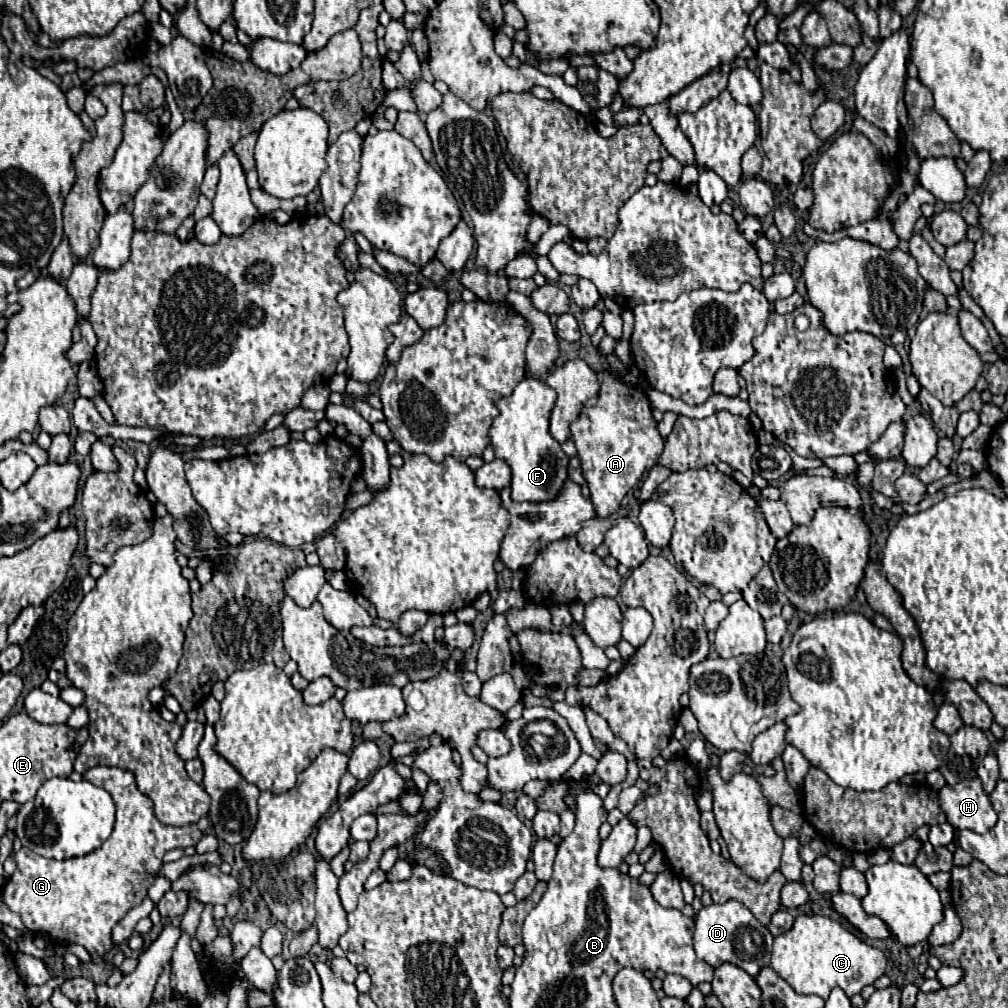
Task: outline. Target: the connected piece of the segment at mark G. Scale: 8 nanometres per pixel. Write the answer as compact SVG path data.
M115 766L89 768L83 778L105 788L117 806L117 820L111 836L91 854L69 860L47 860L29 848L15 852L17 870L3 886L3 902L17 912L23 924L51 944L81 944L89 952L107 954L111 950L113 926L147 896L163 854L173 848L195 846L203 832L197 824L167 826L157 820L151 798L139 792L131 770Z

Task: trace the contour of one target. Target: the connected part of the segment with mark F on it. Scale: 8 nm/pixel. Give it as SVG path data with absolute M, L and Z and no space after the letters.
M525 376L513 388L513 392L509 396L495 402L495 406L499 410L499 416L493 420L493 426L491 426L491 444L495 448L495 456L507 460L509 466L511 466L511 474L513 474L511 476L511 498L515 502L553 500L561 492L561 488L567 480L567 460L569 460L569 456L561 450L559 442L549 434L549 416L551 416L551 410L555 406L555 398L557 398L555 390L551 386L547 386L543 380Z

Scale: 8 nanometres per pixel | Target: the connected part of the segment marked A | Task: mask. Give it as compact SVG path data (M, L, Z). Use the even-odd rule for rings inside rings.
M609 370L597 372L597 380L601 384L599 394L583 406L579 418L571 424L571 434L595 512L599 518L607 518L619 510L623 496L641 476L655 466L665 440L657 430L651 402L643 390L623 384L623 380Z

